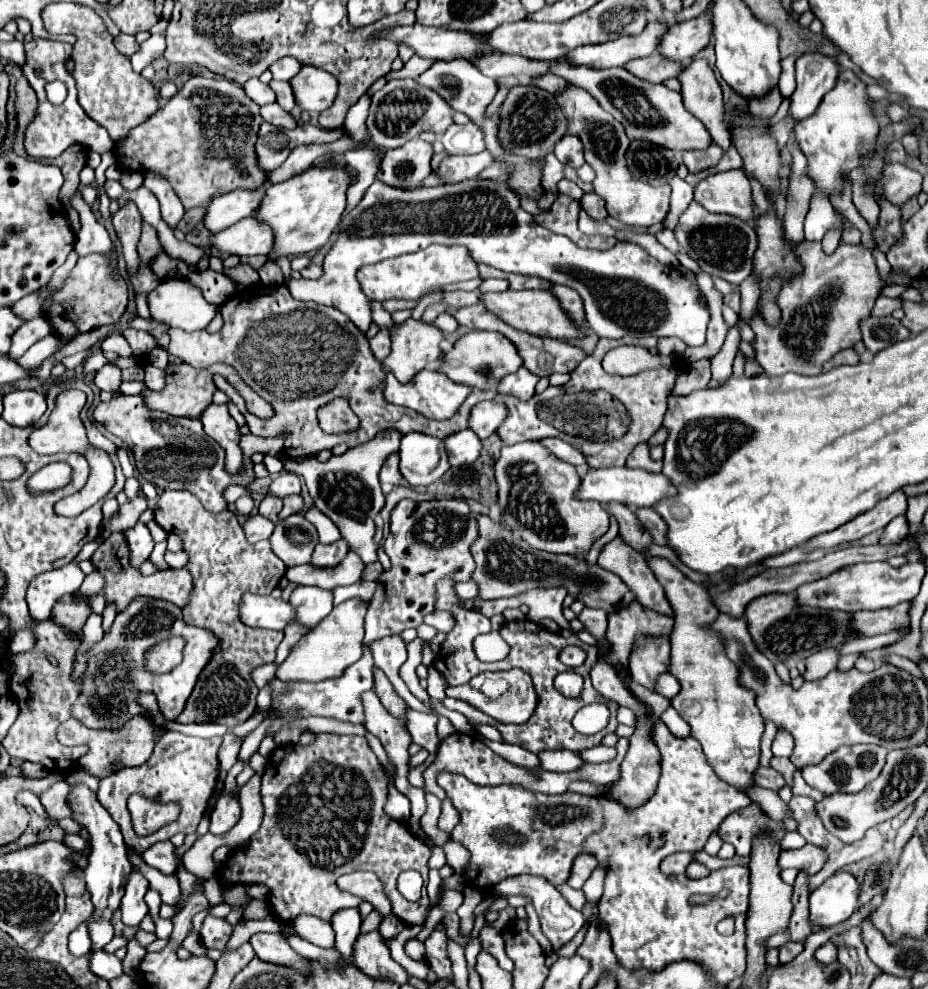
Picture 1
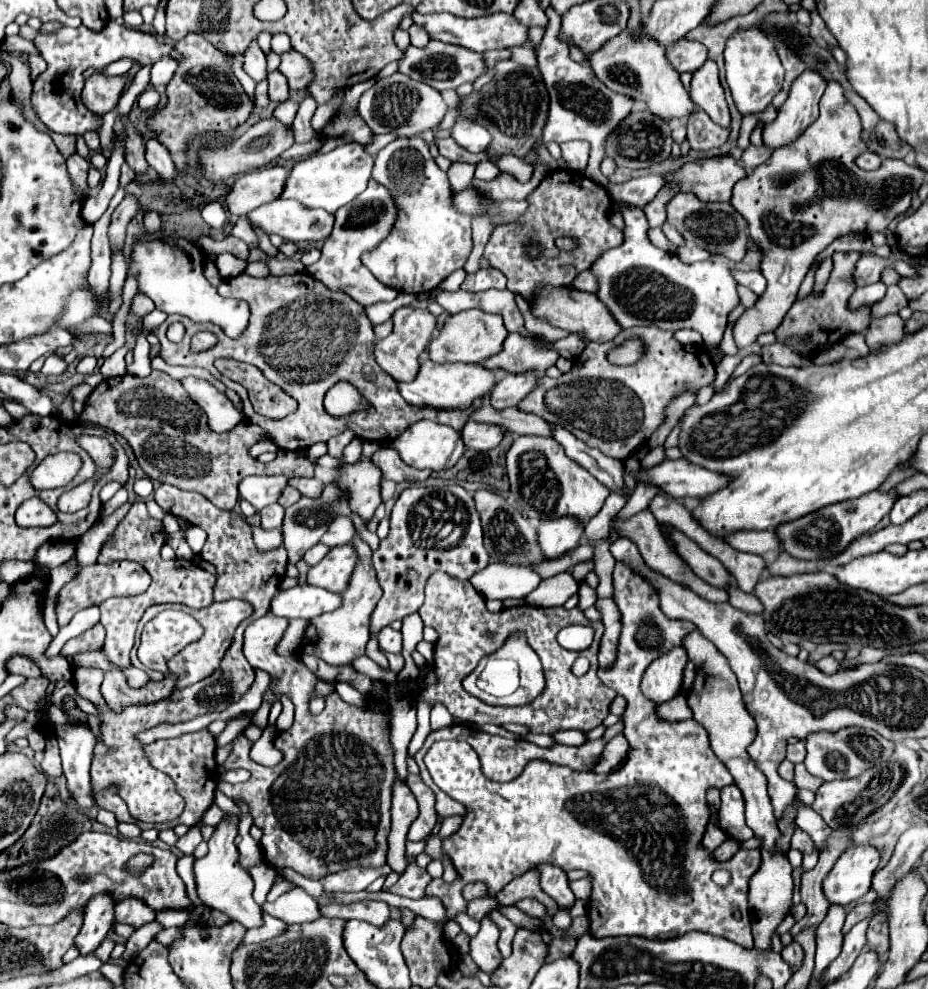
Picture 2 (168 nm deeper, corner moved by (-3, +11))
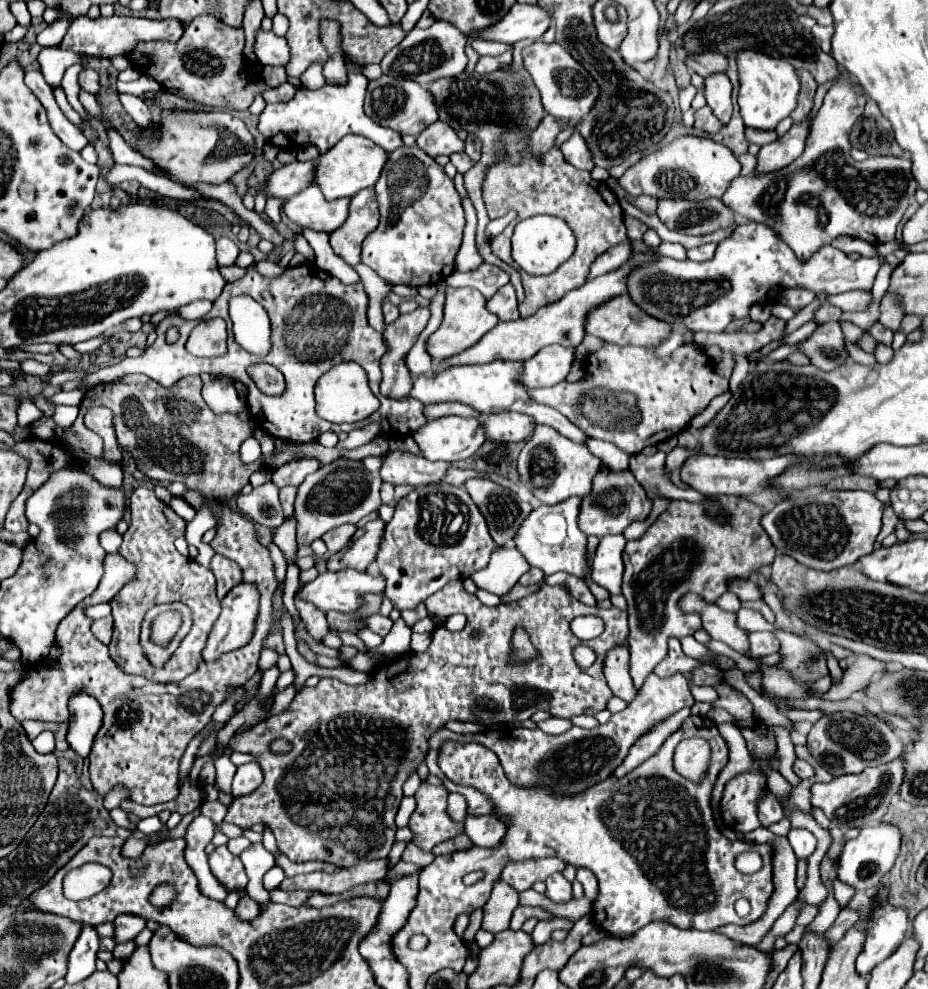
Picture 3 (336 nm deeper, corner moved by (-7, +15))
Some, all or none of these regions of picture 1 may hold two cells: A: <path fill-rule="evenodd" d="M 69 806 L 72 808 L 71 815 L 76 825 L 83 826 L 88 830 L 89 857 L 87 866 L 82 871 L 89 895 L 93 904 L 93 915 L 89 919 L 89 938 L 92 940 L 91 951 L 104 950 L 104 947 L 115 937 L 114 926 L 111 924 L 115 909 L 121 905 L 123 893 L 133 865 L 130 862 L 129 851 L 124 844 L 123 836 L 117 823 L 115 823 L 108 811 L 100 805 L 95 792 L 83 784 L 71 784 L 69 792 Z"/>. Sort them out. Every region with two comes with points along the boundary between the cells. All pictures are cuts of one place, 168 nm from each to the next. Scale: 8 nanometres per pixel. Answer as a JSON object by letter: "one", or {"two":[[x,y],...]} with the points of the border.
{"A":"one"}

